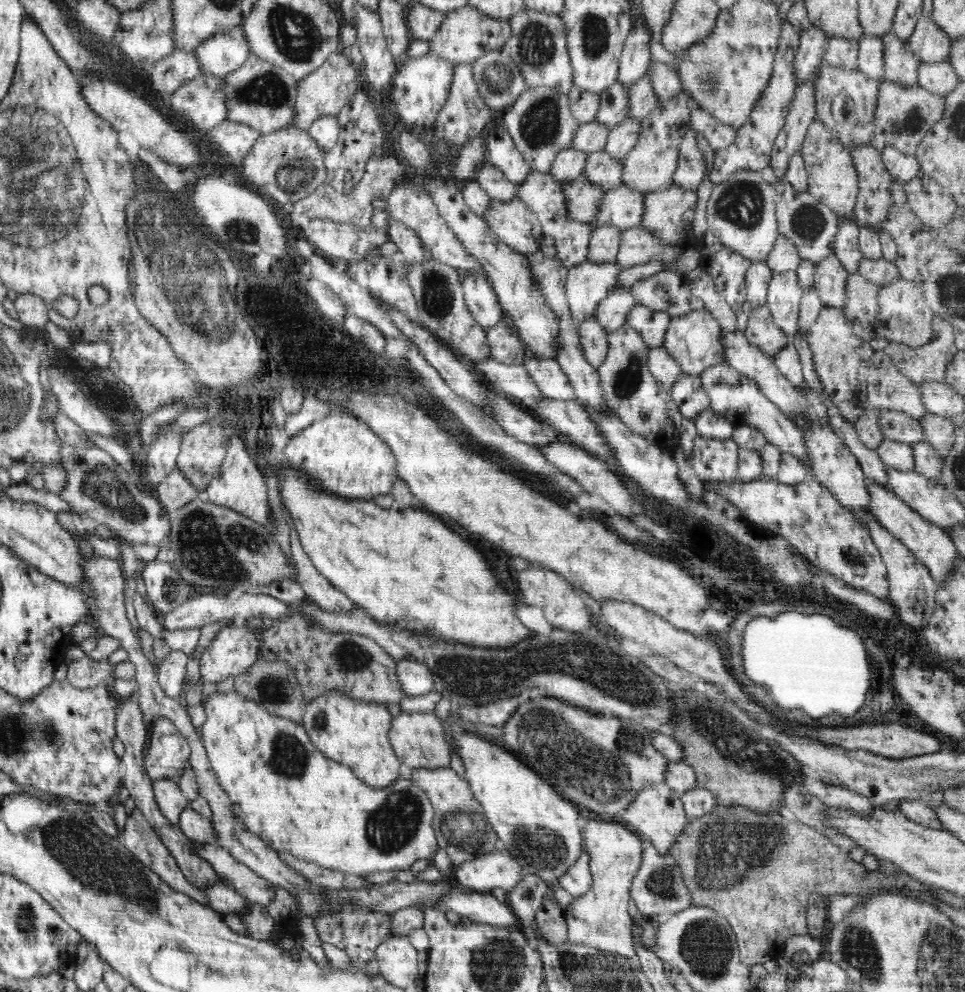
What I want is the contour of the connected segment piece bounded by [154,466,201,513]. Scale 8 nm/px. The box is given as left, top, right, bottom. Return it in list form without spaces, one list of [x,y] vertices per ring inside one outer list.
[[[177,466],[154,490],[158,492],[156,497],[169,513],[173,513],[196,497],[201,497],[197,488],[188,483],[188,479]]]

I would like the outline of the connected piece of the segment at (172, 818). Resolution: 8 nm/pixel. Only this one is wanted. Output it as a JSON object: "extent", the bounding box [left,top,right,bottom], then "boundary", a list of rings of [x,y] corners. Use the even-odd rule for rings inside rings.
{"extent":[152,778,189,824],"boundary":[[[170,778],[160,779],[152,783],[155,800],[163,815],[172,824],[179,824],[180,812],[189,807],[189,801]]]}

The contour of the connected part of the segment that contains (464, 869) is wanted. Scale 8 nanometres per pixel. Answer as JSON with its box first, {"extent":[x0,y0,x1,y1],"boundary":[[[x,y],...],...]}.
{"extent":[454,849,524,894],"boundary":[[[501,849],[463,862],[454,872],[461,888],[483,894],[494,888],[503,888],[507,893],[520,884],[523,876],[524,870],[517,859]]]}

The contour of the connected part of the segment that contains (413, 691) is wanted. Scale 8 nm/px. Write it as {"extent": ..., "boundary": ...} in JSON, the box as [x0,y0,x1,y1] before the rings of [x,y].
{"extent":[396,660,434,698],"boundary":[[[410,660],[398,661],[396,675],[406,697],[416,698],[434,690],[434,676],[424,664]]]}

